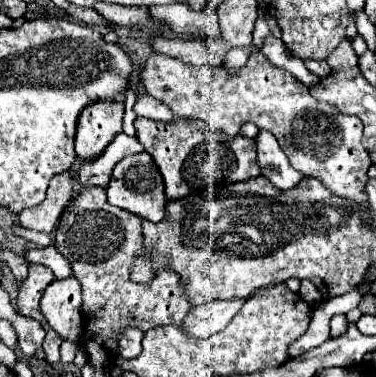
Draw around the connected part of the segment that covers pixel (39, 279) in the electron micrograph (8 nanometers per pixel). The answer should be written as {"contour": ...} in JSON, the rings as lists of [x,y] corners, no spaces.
{"contour":[[[30,265],[28,267],[28,277],[26,281],[18,283],[18,299],[16,299],[16,309],[20,315],[36,319],[40,325],[44,325],[44,317],[40,315],[38,303],[44,293],[44,289],[54,281],[52,271],[44,265]]]}

